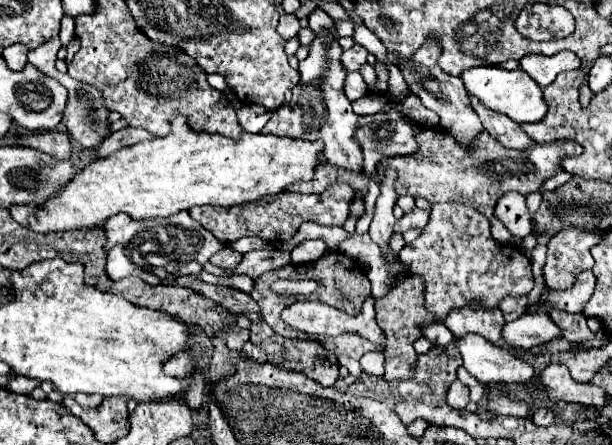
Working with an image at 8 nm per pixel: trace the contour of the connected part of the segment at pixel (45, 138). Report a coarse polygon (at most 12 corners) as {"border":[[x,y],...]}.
{"border":[[58,130],[20,136],[16,146],[68,160],[72,140]]}

